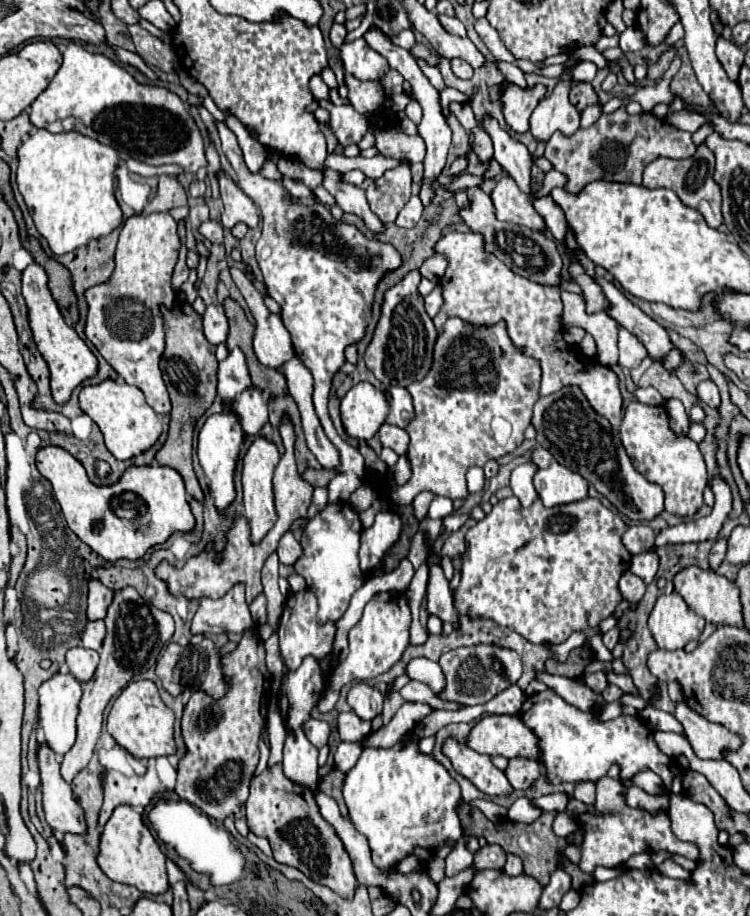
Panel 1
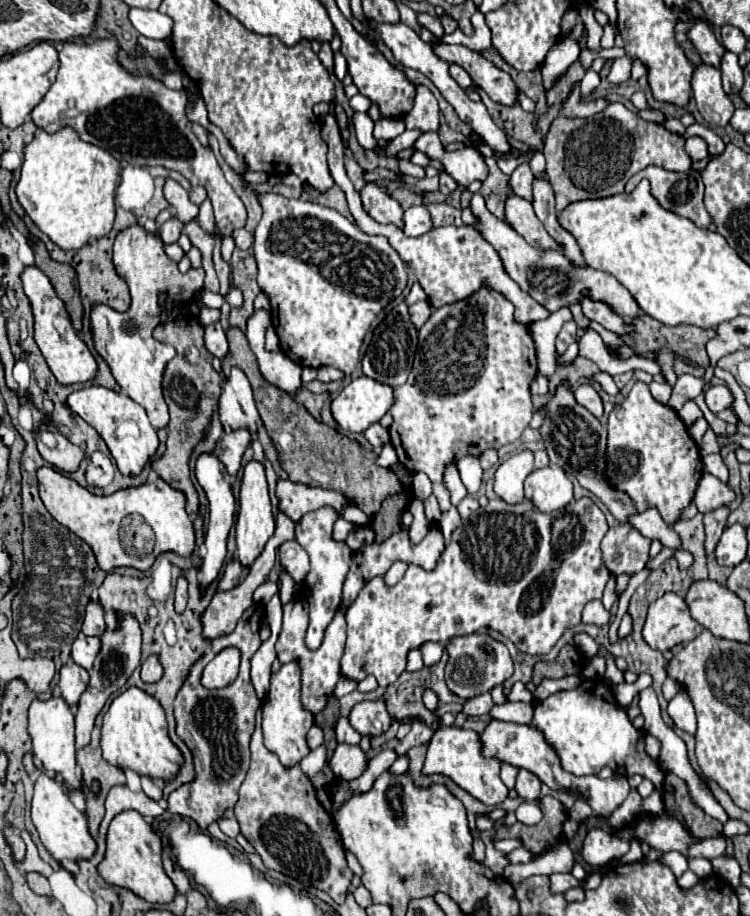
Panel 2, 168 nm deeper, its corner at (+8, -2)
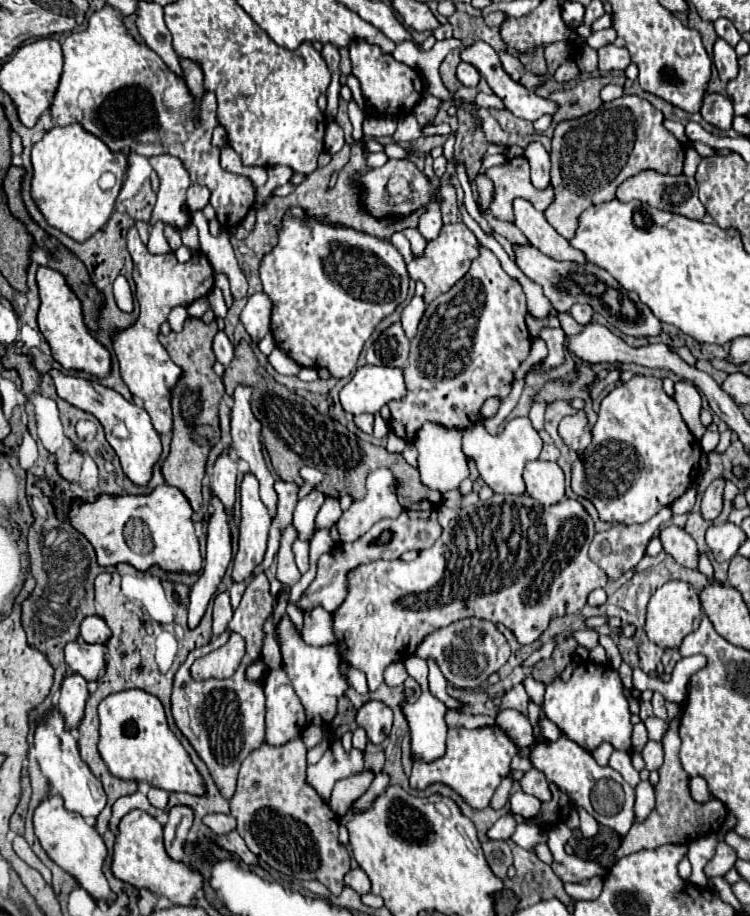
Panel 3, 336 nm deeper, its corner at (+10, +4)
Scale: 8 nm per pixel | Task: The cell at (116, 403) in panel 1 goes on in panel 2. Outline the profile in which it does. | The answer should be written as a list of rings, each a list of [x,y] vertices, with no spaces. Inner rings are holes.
[[[89,386],[83,390],[71,392],[67,398],[67,404],[77,416],[81,416],[87,424],[91,424],[99,432],[111,456],[115,458],[121,474],[139,474],[145,462],[155,454],[159,446],[157,430],[151,426],[143,406],[133,402],[129,396],[103,386]]]

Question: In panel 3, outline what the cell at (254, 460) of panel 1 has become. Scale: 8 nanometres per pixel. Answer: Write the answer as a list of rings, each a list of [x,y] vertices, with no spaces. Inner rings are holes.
[[[247,474],[239,488],[241,494],[241,524],[239,524],[239,552],[233,562],[233,580],[251,582],[253,568],[265,558],[271,516],[259,498],[259,484],[253,474]]]

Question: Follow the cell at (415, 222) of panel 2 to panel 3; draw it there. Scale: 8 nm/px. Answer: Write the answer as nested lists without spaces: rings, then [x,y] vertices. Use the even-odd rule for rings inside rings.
[[[429,208],[423,212],[419,220],[419,232],[425,236],[425,240],[435,240],[441,232],[441,226],[443,226],[443,220],[441,220],[439,208]]]

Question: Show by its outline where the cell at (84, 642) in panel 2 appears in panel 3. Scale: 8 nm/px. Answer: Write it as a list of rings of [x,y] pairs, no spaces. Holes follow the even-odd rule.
[[[77,638],[65,646],[65,664],[73,674],[93,682],[105,670],[105,646],[87,644],[85,640]]]

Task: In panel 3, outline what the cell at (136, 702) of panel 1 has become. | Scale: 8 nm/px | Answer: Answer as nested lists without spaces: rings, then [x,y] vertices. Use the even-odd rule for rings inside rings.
[[[123,690],[99,704],[101,738],[99,754],[109,772],[121,780],[147,782],[167,792],[205,794],[205,782],[185,752],[179,738],[169,730],[161,702],[143,690]]]

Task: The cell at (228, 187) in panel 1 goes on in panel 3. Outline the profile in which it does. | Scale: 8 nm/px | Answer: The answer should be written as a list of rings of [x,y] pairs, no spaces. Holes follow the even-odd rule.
[[[103,6],[101,10],[93,12],[89,18],[89,26],[83,32],[79,34],[73,32],[71,36],[67,36],[63,42],[63,56],[65,56],[63,76],[51,104],[51,116],[57,126],[79,122],[87,132],[101,138],[113,152],[133,150],[143,156],[155,156],[155,154],[179,156],[185,168],[189,170],[191,180],[197,184],[205,184],[211,190],[211,206],[217,212],[219,224],[223,228],[241,224],[241,220],[247,216],[247,212],[255,202],[255,186],[247,176],[231,174],[223,170],[219,164],[219,148],[211,144],[211,134],[215,126],[219,126],[215,92],[205,92],[199,106],[195,106],[185,80],[175,72],[169,72],[169,68],[165,68],[163,60],[151,48],[137,42],[127,32],[123,24],[123,14],[117,12],[117,8],[113,6]]]

